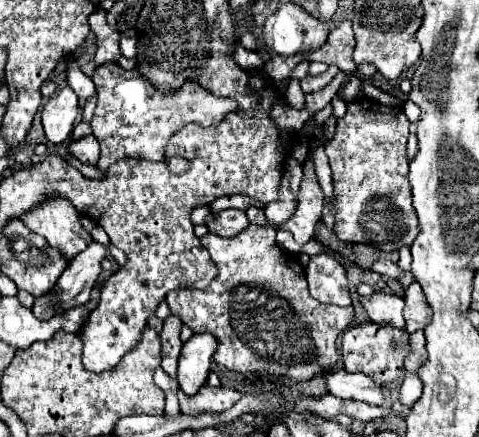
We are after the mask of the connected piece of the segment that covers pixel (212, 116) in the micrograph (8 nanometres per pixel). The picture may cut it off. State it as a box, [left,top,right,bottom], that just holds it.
[91,63,235,169]

